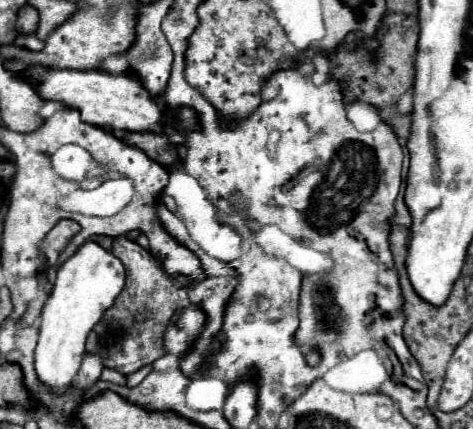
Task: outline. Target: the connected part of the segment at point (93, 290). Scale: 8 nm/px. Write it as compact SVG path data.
M85 241L75 255L71 255L59 269L53 291L41 313L39 343L35 351L35 369L39 379L65 393L77 377L79 365L85 357L85 341L89 331L99 323L103 313L113 305L115 297L125 285L123 263L95 241Z

